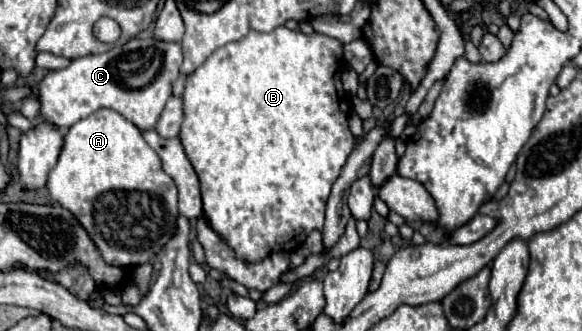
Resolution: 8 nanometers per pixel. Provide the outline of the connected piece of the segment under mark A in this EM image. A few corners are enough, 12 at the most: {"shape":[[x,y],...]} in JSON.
{"shape":[[113,109],[65,133],[51,199],[107,265],[175,235],[177,187]]}

